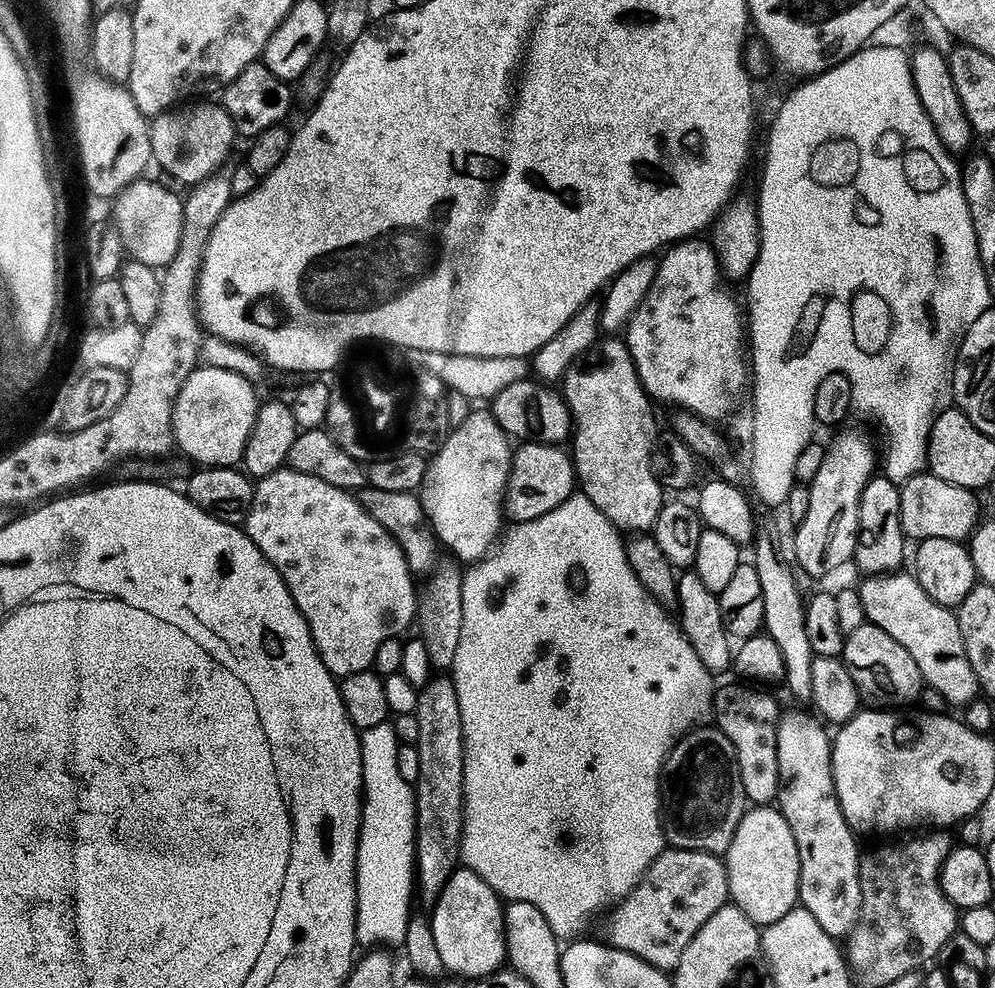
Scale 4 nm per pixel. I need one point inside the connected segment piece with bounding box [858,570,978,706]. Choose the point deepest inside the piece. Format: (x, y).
(895, 602)

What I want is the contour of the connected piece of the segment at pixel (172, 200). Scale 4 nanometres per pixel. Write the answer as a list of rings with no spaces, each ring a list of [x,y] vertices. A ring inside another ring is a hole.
[[[139,178],[126,185],[114,197],[111,223],[115,225],[123,240],[123,251],[131,259],[144,263],[155,270],[163,269],[174,258],[178,242],[182,238],[183,199],[168,188],[155,184],[147,178]]]

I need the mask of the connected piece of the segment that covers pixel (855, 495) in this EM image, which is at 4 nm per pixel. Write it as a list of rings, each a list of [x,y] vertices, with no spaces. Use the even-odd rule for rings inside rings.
[[[844,432],[831,445],[827,445],[818,474],[807,485],[810,506],[796,525],[797,548],[795,563],[799,571],[819,578],[834,566],[853,559],[856,537],[860,531],[860,499],[862,490],[878,468],[878,452],[860,432]]]

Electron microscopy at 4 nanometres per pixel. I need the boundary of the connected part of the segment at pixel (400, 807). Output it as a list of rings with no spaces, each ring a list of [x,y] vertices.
[[[385,725],[363,729],[362,807],[360,841],[356,847],[356,942],[364,946],[403,945],[410,919],[408,903],[414,900],[416,863],[416,797],[413,785],[398,774],[394,755],[384,752]]]

